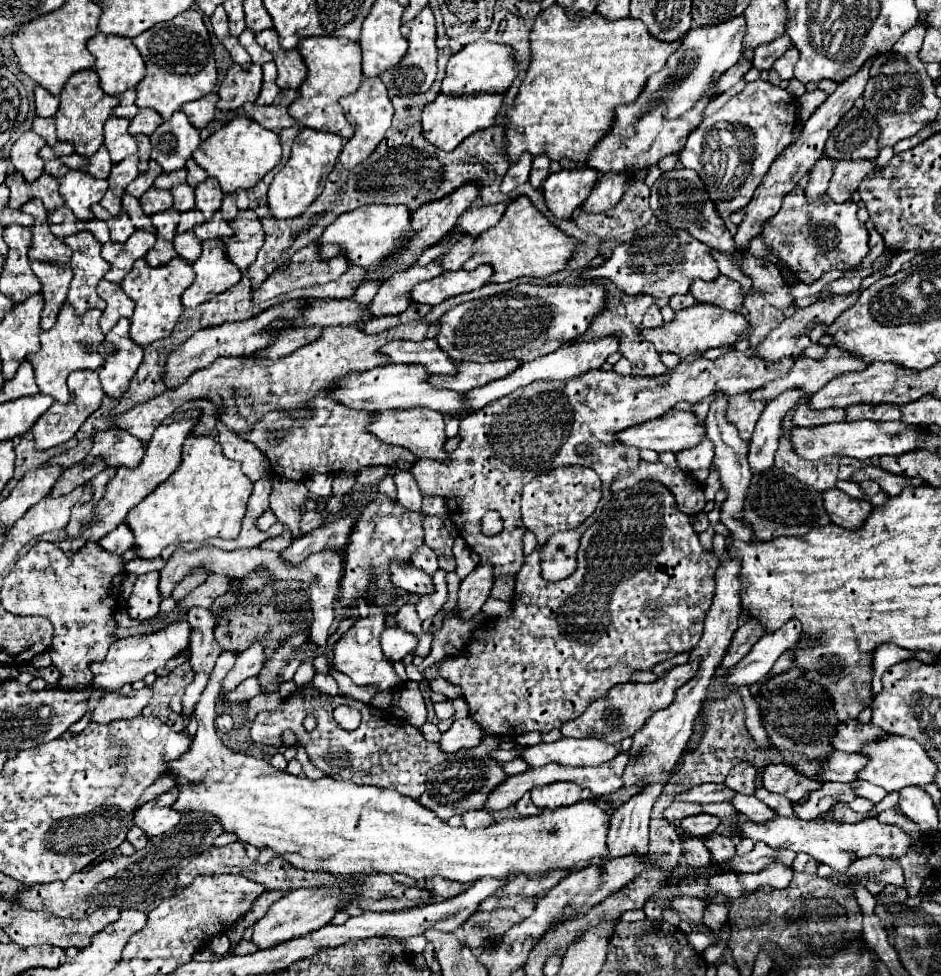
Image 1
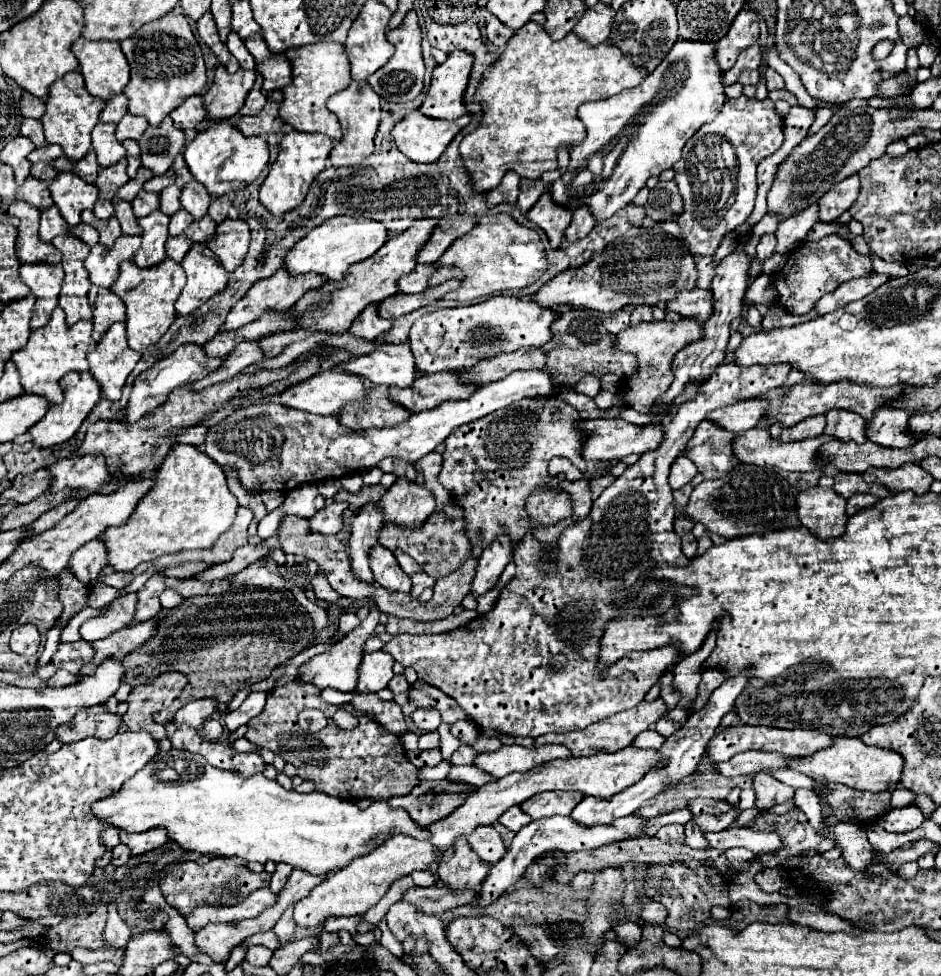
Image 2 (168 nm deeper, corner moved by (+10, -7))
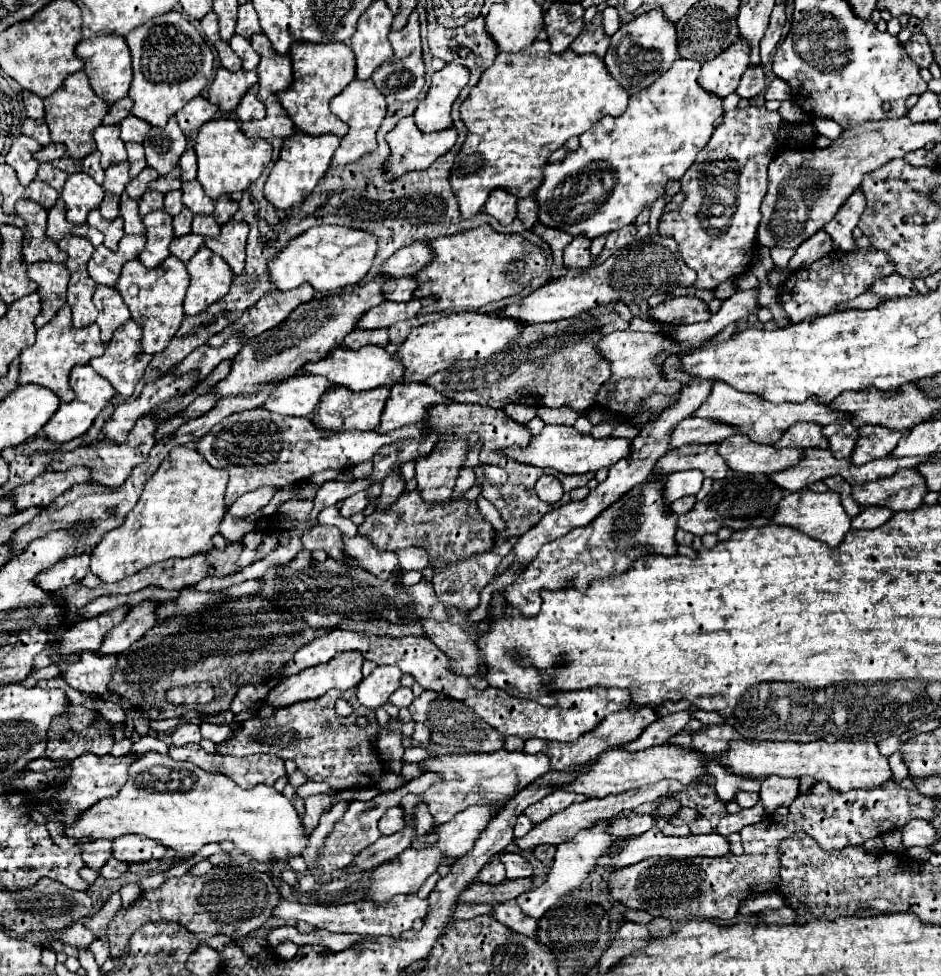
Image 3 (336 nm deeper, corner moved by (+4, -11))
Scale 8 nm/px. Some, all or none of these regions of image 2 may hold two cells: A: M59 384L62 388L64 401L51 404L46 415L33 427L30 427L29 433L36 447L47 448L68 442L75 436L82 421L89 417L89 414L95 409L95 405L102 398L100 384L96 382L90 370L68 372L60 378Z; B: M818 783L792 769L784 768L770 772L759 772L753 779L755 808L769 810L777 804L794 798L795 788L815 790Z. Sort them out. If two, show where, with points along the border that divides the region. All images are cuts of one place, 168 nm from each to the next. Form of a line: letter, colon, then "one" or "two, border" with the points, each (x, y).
A: one
B: two, border (768, 774), (781, 781), (794, 788)

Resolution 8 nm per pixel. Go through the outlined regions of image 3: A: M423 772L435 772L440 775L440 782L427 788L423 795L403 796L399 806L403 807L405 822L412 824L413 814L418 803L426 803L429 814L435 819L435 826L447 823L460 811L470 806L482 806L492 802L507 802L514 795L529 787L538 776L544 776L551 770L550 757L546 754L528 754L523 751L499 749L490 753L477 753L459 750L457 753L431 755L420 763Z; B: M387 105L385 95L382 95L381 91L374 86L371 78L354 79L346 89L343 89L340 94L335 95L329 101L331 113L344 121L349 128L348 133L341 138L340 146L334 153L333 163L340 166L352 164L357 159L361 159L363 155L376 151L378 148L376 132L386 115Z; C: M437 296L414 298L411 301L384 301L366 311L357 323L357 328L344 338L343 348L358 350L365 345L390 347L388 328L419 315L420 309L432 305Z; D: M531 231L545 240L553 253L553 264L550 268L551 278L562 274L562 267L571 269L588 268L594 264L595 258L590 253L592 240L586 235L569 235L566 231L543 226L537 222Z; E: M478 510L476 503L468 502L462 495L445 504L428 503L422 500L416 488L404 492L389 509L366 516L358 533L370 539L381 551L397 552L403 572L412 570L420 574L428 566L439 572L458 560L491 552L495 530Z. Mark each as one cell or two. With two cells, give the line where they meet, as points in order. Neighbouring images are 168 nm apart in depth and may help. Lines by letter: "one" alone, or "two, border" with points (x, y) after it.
A: one
B: one
C: two, border (357, 328), (372, 328), (387, 328)
D: two, border (573, 236), (563, 249), (563, 265)
E: two, border (397, 552), (401, 548), (420, 546), (427, 554), (429, 565)

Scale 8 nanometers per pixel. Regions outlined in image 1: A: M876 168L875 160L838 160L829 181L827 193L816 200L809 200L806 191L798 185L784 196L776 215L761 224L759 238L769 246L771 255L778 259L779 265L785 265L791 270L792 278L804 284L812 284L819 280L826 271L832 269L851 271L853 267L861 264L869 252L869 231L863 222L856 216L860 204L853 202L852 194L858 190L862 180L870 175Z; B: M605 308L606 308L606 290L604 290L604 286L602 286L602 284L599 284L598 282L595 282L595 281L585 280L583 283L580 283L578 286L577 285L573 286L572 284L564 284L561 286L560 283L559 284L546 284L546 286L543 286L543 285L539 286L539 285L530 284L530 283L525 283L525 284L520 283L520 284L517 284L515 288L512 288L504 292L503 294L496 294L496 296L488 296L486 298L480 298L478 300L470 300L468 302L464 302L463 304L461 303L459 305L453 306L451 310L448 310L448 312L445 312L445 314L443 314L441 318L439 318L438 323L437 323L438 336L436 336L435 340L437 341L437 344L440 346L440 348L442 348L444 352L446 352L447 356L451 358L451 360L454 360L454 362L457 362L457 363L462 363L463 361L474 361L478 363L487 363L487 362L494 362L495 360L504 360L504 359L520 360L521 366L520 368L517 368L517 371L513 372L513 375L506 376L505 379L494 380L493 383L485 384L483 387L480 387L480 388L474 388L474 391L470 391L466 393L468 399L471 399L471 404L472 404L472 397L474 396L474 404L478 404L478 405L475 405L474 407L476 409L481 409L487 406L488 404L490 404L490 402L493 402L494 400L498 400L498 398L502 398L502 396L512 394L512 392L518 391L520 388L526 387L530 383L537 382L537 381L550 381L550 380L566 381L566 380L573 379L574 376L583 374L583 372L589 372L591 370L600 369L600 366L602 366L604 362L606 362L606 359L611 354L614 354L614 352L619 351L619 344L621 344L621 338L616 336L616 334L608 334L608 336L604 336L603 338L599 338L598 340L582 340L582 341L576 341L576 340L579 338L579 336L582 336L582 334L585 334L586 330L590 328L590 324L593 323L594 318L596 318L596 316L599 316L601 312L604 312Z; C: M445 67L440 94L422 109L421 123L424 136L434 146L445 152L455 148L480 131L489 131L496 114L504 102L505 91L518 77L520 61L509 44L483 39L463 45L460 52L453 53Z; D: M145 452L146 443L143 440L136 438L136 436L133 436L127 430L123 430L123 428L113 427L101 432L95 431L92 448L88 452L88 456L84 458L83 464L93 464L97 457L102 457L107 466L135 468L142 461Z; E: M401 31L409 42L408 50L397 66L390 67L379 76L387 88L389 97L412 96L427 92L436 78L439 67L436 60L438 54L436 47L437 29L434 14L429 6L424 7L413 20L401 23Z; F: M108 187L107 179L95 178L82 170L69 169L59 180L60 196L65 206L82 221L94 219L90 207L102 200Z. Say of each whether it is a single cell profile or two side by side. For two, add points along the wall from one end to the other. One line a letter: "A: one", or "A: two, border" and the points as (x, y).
A: two, border (825, 194), (836, 202), (850, 200)
B: two, border (575, 340), (564, 343), (550, 353), (521, 363)
C: two, border (504, 92), (475, 91), (459, 95), (440, 93)
D: one
E: one
F: one

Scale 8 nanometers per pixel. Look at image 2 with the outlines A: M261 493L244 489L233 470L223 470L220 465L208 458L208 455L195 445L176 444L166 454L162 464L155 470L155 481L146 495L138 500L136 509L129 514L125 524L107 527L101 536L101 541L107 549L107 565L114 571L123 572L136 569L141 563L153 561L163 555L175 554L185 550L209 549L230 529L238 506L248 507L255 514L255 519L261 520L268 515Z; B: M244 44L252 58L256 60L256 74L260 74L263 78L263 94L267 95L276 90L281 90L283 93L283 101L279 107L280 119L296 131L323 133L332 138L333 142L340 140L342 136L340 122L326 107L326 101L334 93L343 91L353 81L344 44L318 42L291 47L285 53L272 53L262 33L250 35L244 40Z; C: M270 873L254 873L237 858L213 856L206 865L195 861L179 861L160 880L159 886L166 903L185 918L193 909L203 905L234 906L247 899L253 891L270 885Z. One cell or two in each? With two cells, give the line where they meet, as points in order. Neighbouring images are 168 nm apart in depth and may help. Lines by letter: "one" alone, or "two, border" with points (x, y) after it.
A: two, border (225, 470), (227, 487), (238, 505)
B: two, border (285, 53), (291, 66), (291, 81), (280, 89)
C: one

